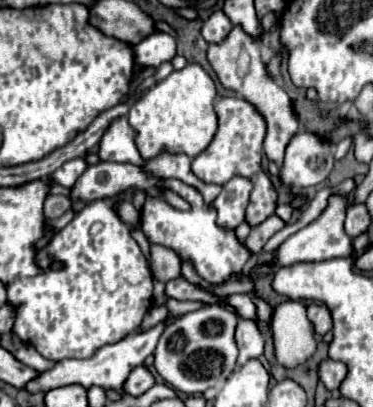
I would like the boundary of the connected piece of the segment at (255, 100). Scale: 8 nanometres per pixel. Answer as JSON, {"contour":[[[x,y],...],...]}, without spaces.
{"contour":[[[233,24],[231,32],[227,34],[227,38],[219,44],[209,44],[207,50],[207,58],[213,66],[213,70],[217,72],[221,84],[233,92],[239,92],[245,100],[249,100],[265,118],[267,122],[267,136],[265,136],[265,154],[271,162],[283,166],[283,156],[285,156],[285,148],[291,140],[291,136],[301,128],[299,126],[299,118],[297,112],[293,108],[291,98],[287,96],[287,92],[267,76],[265,72],[265,64],[261,60],[261,38],[259,36],[251,36],[247,34],[241,26]]]}

